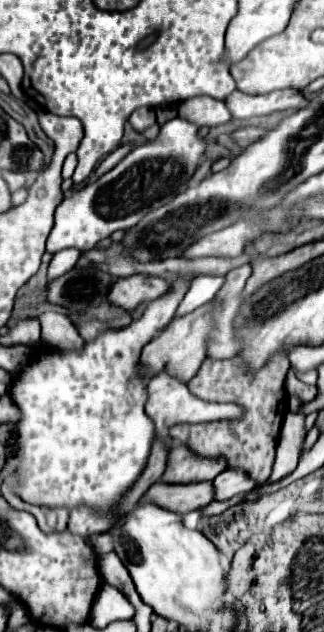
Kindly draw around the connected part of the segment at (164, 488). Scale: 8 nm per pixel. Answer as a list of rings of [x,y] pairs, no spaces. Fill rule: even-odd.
[[[200,481],[190,485],[170,485],[170,483],[154,483],[148,493],[140,499],[140,503],[152,501],[164,509],[176,511],[180,515],[186,515],[190,511],[198,511],[212,501],[214,497],[214,485],[212,481]]]

